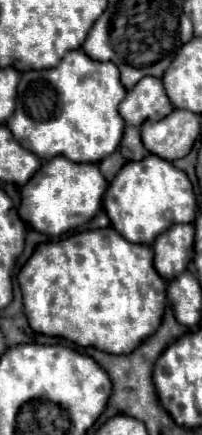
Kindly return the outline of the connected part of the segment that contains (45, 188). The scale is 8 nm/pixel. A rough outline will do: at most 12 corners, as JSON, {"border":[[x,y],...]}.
{"border":[[54,157],[18,213],[58,237],[88,223],[108,183],[96,163]]}

